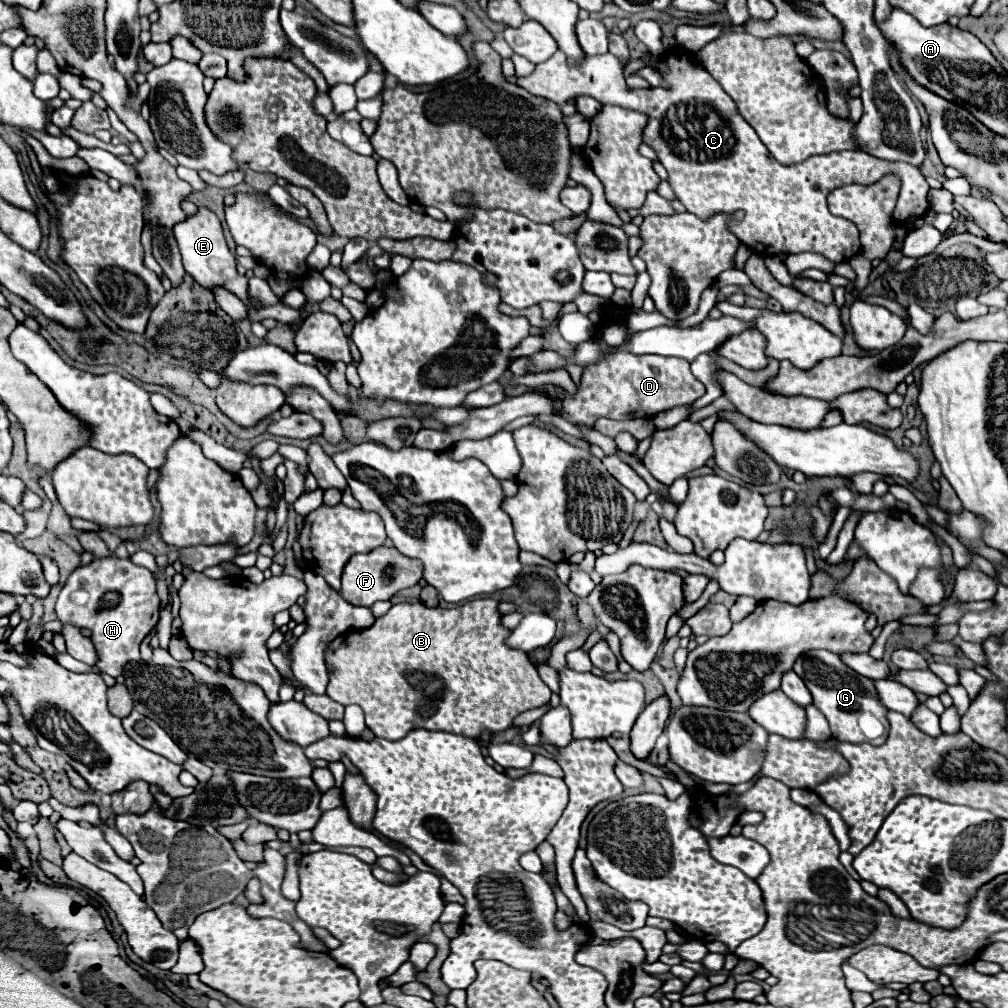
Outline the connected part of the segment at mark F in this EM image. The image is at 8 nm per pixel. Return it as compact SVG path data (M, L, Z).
M378 547L376 551L354 555L348 561L348 567L344 569L344 575L342 575L340 593L352 605L370 607L376 601L392 599L392 595L396 595L406 587L416 585L420 579L422 579L420 563L412 563L412 559L404 559L404 555L400 555L400 551L396 551L394 547Z

